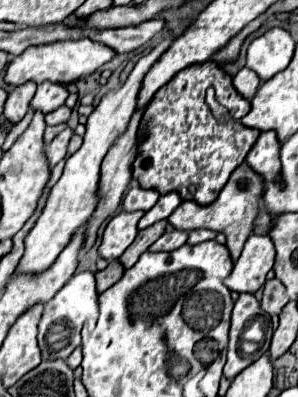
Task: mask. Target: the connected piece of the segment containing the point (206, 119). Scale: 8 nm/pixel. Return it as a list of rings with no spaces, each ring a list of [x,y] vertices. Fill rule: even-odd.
[[[209,60],[181,70],[153,96],[151,104],[147,106],[147,124],[143,124],[143,132],[147,132],[147,138],[139,146],[137,158],[133,162],[133,178],[145,190],[157,190],[159,194],[179,192],[181,200],[193,200],[195,190],[201,186],[201,204],[211,204],[219,196],[221,188],[227,184],[231,172],[245,160],[249,148],[259,138],[257,130],[241,124],[241,118],[245,114],[249,114],[249,102],[235,92],[231,78],[215,62]],[[209,88],[213,88],[213,96],[217,102],[215,106],[207,104]]]

